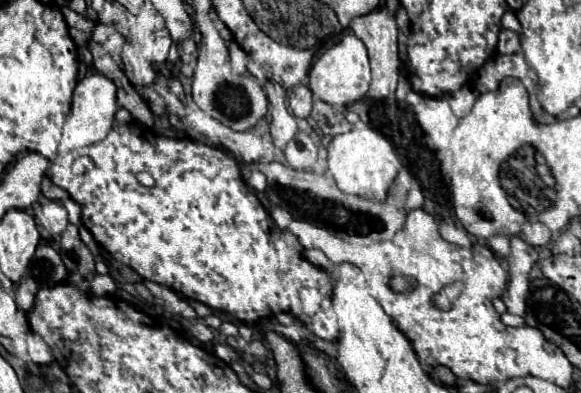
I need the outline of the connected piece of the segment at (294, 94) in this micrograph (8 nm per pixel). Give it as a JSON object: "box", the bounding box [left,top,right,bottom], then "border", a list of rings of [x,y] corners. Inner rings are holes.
{"box":[288,85,312,119],"border":[[[296,85],[296,87],[290,91],[288,105],[290,105],[292,113],[294,113],[298,119],[306,119],[306,117],[310,115],[310,109],[312,109],[310,89],[304,87],[304,85]]]}

